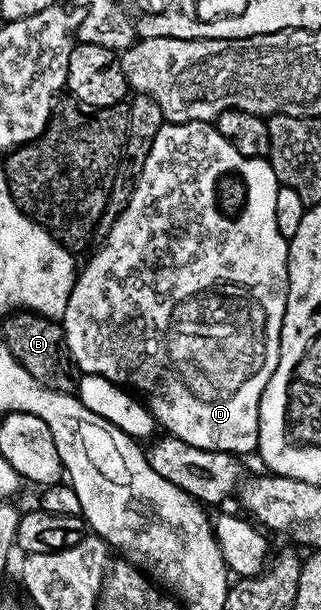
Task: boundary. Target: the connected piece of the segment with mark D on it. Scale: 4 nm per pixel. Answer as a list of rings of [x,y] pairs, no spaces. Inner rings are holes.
[[[191,120],[185,124],[165,123],[158,130],[158,138],[154,140],[152,151],[146,158],[146,166],[142,174],[136,179],[136,186],[132,195],[123,205],[119,216],[116,217],[112,229],[103,239],[104,246],[92,257],[88,265],[79,269],[74,286],[70,290],[70,298],[66,302],[66,310],[62,317],[64,337],[68,343],[68,349],[77,369],[85,376],[101,376],[110,382],[127,386],[135,390],[147,404],[157,425],[167,435],[176,436],[182,442],[190,446],[200,447],[202,450],[230,452],[257,451],[258,430],[260,429],[260,403],[262,394],[266,390],[266,382],[270,382],[270,374],[274,374],[274,366],[278,366],[280,357],[280,339],[282,338],[282,318],[286,314],[286,302],[288,301],[288,245],[289,241],[276,233],[276,223],[273,220],[273,201],[278,197],[282,185],[276,180],[272,165],[264,158],[246,158],[243,156],[234,166],[240,168],[244,174],[244,184],[232,176],[232,180],[226,184],[224,190],[224,158],[238,158],[238,150],[222,138],[222,134],[216,132],[211,123],[203,120]],[[224,198],[226,208],[246,208],[240,220],[226,222],[224,228]],[[204,312],[212,312],[212,316],[220,316],[224,312],[224,326],[222,330],[222,342],[218,344],[218,326],[212,326],[212,336],[206,336],[208,340],[200,338],[196,332],[186,328],[184,324],[175,322],[176,316],[204,316]]]

